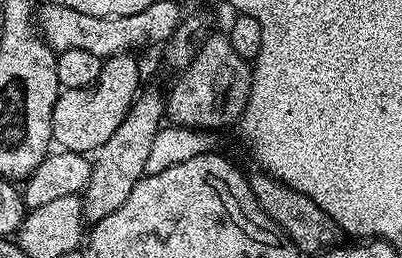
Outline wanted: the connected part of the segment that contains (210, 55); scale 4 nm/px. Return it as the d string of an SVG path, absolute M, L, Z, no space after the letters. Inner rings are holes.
M211 35L198 49L198 54L188 63L188 67L177 74L178 82L171 87L166 97L166 117L173 124L181 125L195 131L208 131L218 129L221 125L230 125L241 122L242 112L248 103L250 94L251 62L244 60L236 51L232 51L232 43L229 36Z

